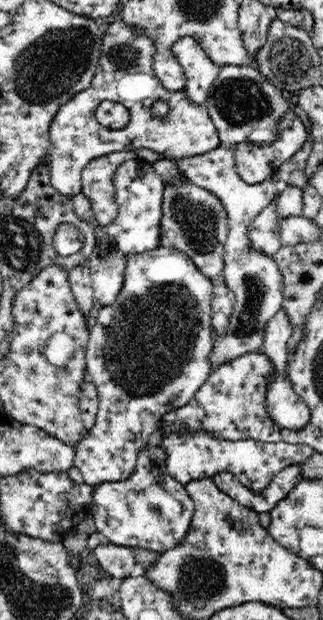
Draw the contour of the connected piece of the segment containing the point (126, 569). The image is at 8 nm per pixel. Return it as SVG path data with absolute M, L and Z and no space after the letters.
M108 544L98 545L92 551L98 561L99 567L105 570L111 577L125 579L131 575L135 567L136 557L132 547Z

